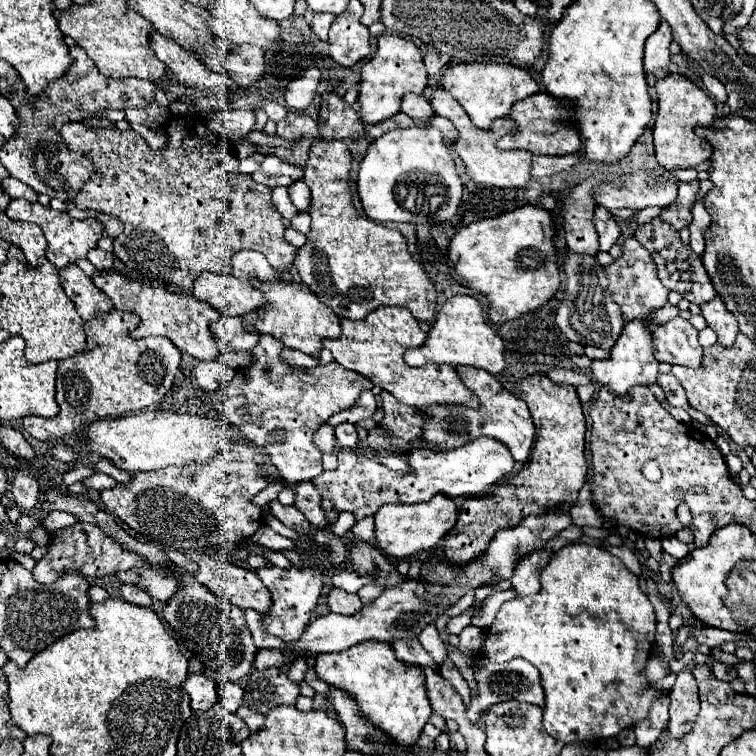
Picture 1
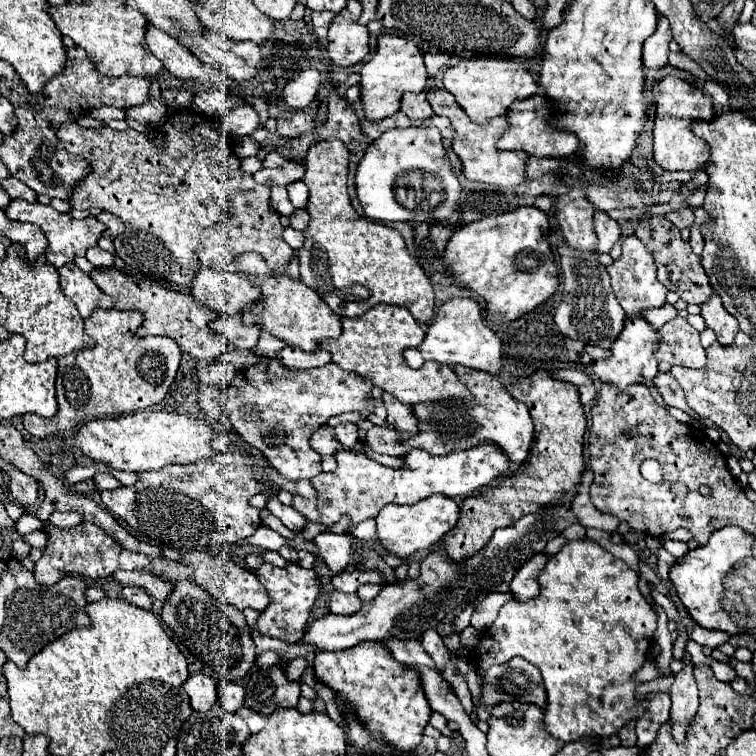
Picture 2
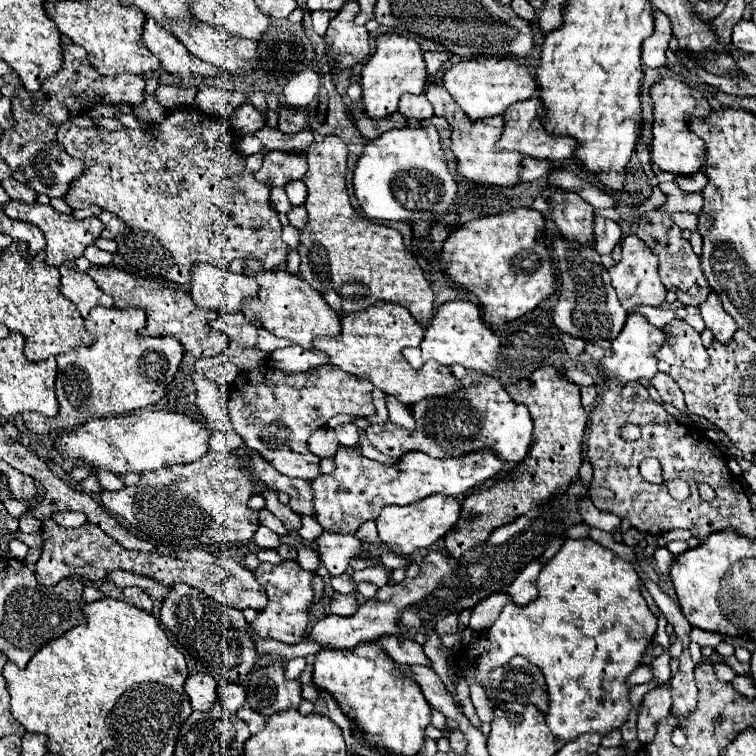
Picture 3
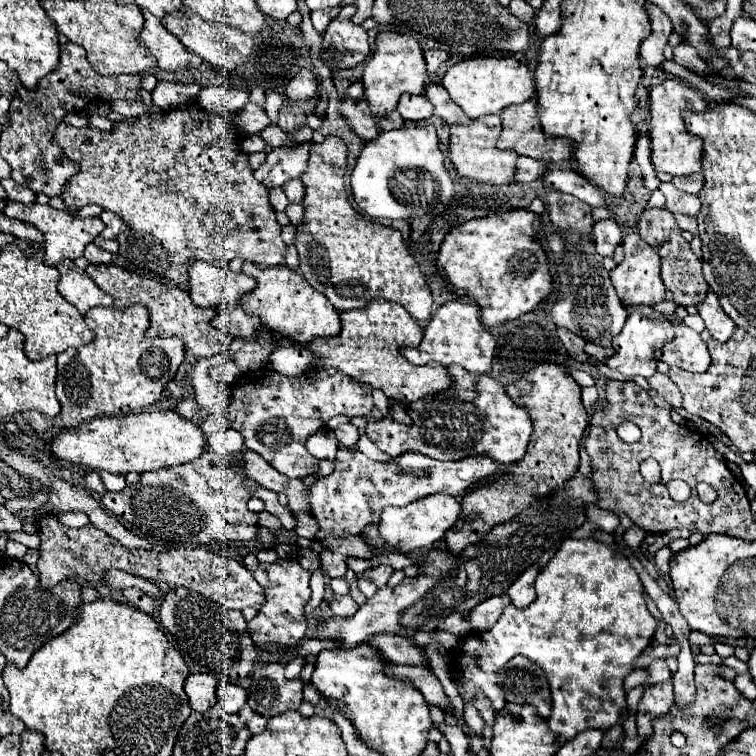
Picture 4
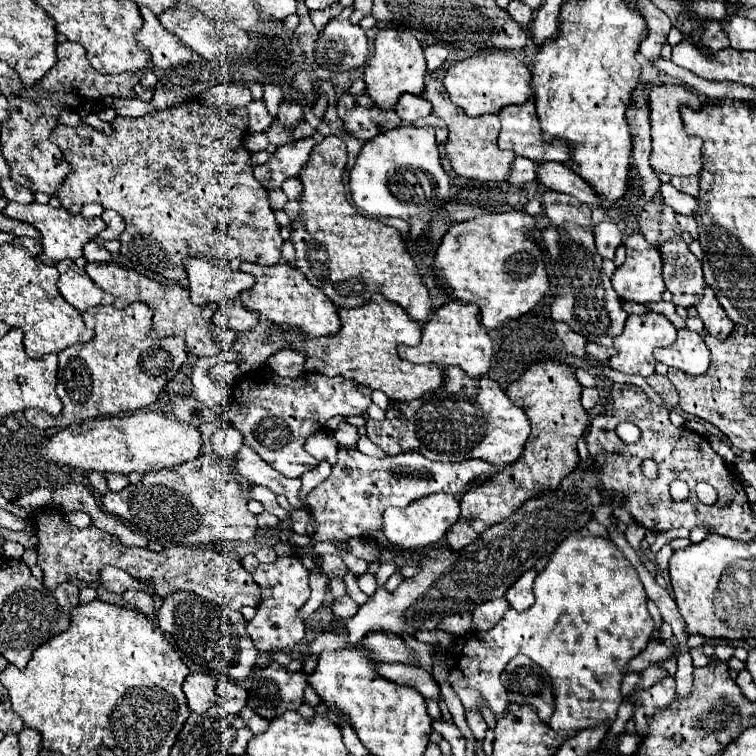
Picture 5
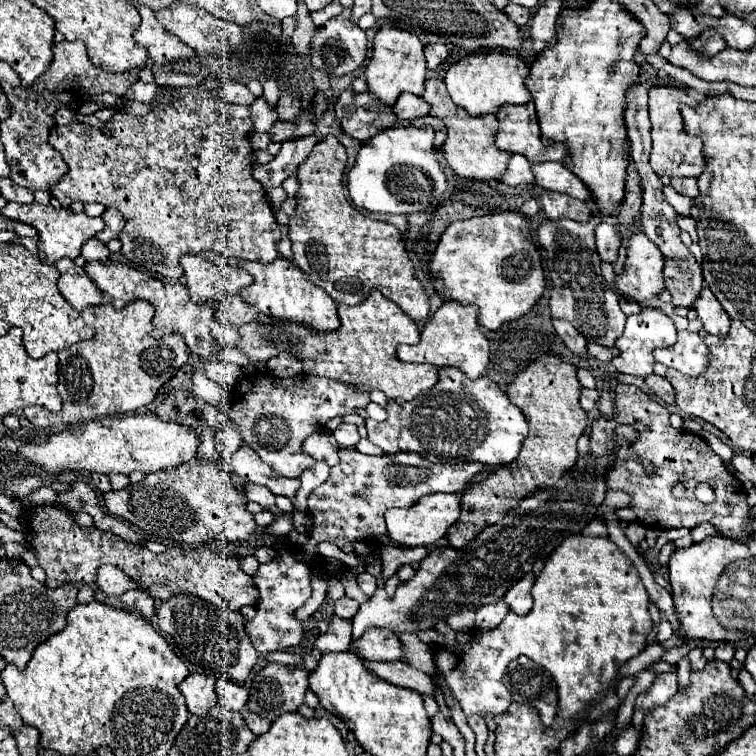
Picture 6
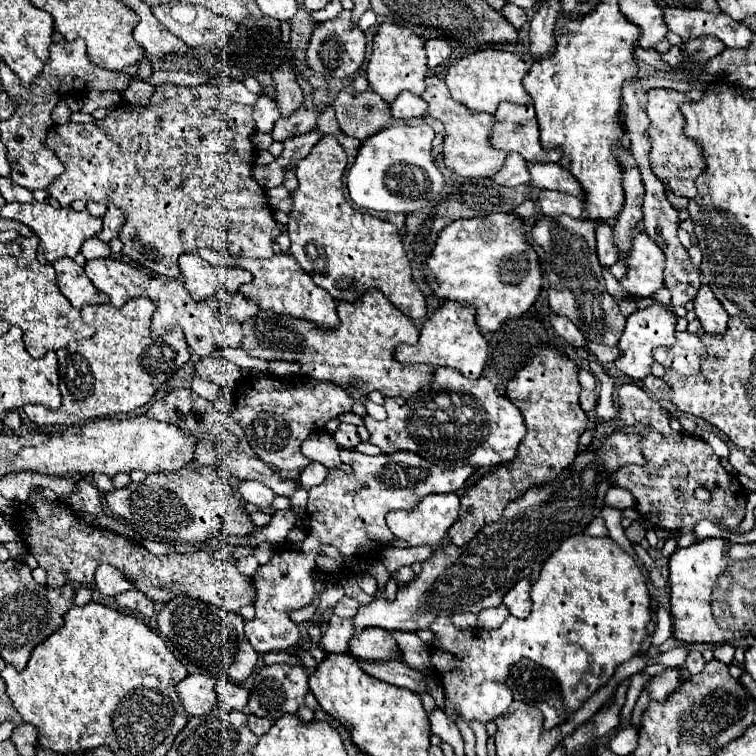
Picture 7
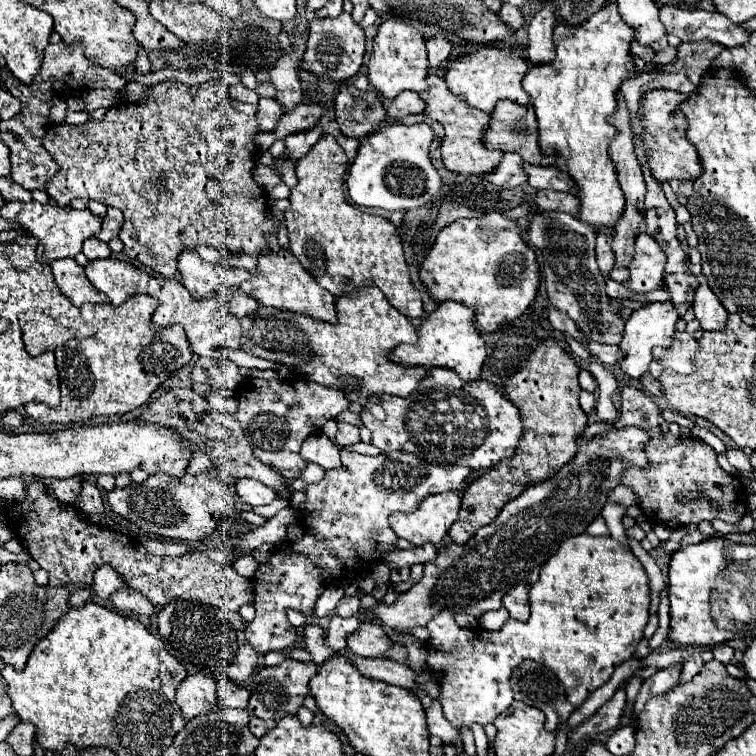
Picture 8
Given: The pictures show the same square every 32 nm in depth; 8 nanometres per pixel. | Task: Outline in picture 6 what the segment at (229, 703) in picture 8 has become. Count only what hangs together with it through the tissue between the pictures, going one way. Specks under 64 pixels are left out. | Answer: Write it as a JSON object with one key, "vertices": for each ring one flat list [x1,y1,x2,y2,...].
{"vertices":[[219,678,216,681,217,703,226,710,240,712,248,702,248,690,228,678]]}

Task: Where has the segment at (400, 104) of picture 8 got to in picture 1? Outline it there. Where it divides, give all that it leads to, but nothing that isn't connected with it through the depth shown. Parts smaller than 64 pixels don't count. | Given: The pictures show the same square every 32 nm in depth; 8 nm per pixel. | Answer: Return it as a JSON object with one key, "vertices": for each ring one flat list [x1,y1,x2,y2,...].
{"vertices":[[404,94,400,110,416,122,426,122,434,116,434,110,424,94]]}

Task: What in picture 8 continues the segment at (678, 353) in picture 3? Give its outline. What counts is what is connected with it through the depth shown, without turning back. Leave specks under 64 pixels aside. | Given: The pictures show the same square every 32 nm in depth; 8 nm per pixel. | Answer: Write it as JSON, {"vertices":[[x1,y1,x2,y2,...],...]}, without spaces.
{"vertices":[[674,332,674,344,670,348,654,348,652,356,664,368,672,368,678,374,692,372,690,358,696,354,696,340,688,332]]}

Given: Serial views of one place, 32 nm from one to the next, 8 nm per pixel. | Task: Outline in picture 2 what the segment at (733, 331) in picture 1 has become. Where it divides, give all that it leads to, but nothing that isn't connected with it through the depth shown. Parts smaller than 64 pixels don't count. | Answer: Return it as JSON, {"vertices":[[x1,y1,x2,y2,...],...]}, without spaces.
{"vertices":[[718,294,710,296,700,308,702,308,702,318,706,320,706,326,710,330,714,330,716,340,720,344,728,346,738,332,738,324,736,324,734,316,724,312,724,306,720,304,720,296]]}

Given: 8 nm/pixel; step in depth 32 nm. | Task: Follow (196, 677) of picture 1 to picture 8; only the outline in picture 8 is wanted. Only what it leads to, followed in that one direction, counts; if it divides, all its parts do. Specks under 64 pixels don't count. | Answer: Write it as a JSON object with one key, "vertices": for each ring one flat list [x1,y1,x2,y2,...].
{"vertices":[[204,674,188,676,176,692,176,702,180,704,184,720,192,720,200,714,210,712,216,706,214,680]]}

